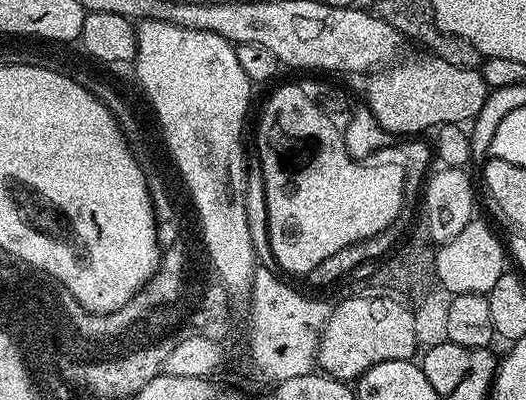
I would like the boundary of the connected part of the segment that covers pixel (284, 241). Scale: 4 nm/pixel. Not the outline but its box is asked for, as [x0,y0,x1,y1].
[256,83,405,278]

